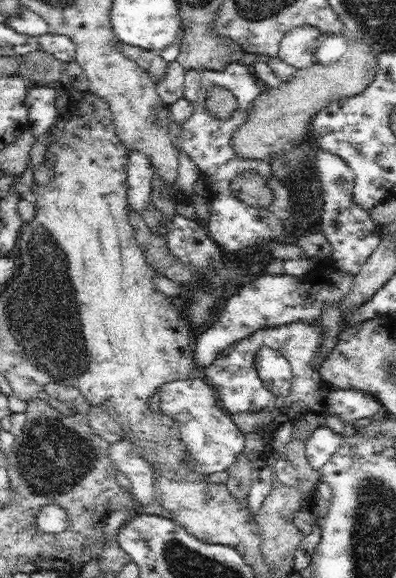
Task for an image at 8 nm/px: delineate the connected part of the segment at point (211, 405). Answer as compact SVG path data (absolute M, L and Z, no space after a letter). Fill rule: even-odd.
M201 375L188 379L176 379L159 387L160 412L172 416L180 430L180 440L186 444L190 461L186 466L200 474L226 471L234 465L236 457L244 451L244 436L234 424L230 414L221 406L215 388Z

